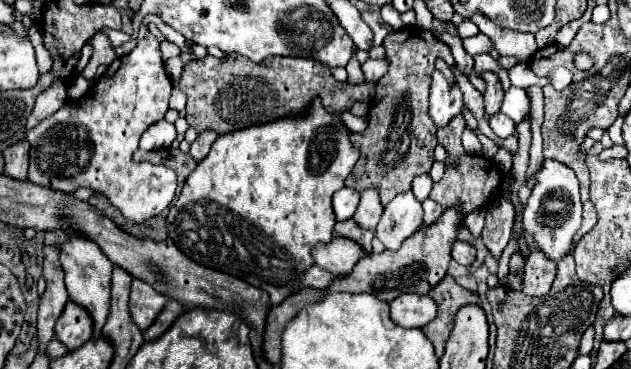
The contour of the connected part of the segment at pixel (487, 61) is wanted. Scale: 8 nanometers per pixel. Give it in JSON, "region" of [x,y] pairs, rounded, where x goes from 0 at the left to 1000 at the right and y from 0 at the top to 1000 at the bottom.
{"region":[[[767,144],[761,149],[754,149],[751,157],[751,187],[758,195],[778,192],[783,195],[792,222],[796,222],[796,233],[799,233],[799,244],[805,244],[805,233],[810,233],[805,192],[791,179],[786,160],[780,157],[775,146]]]}

